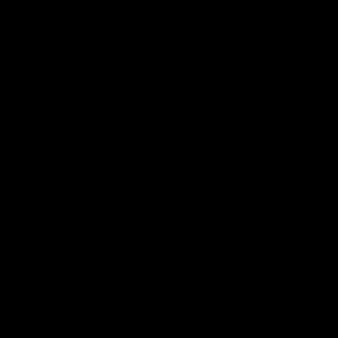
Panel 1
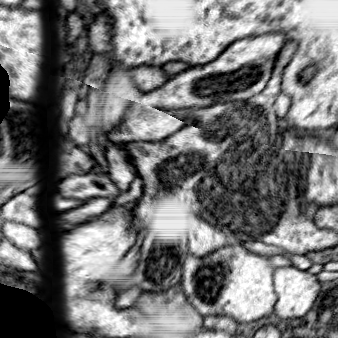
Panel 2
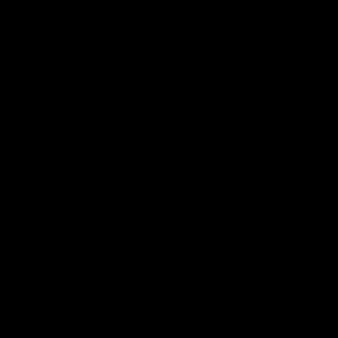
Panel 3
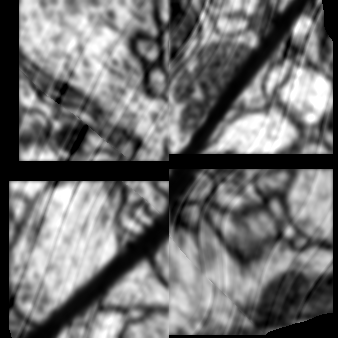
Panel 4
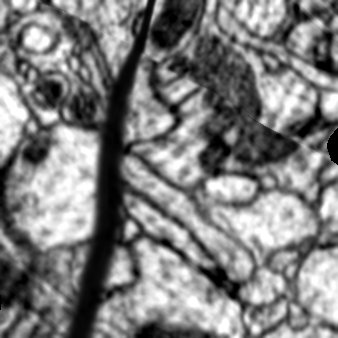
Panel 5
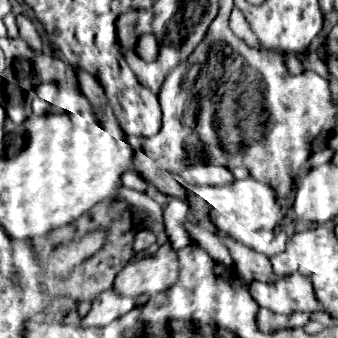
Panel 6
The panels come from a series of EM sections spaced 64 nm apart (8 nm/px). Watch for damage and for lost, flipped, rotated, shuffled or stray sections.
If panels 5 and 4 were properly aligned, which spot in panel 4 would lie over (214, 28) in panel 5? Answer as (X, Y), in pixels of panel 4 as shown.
(212, 35)

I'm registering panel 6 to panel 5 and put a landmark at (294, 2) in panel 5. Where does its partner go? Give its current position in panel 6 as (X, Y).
(323, 11)

